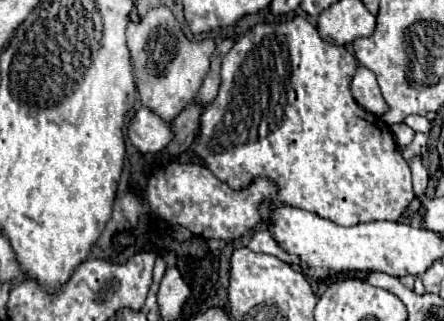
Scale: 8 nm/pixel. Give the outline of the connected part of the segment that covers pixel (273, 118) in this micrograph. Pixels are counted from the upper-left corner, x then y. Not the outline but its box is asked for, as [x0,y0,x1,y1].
[195,16,415,226]

